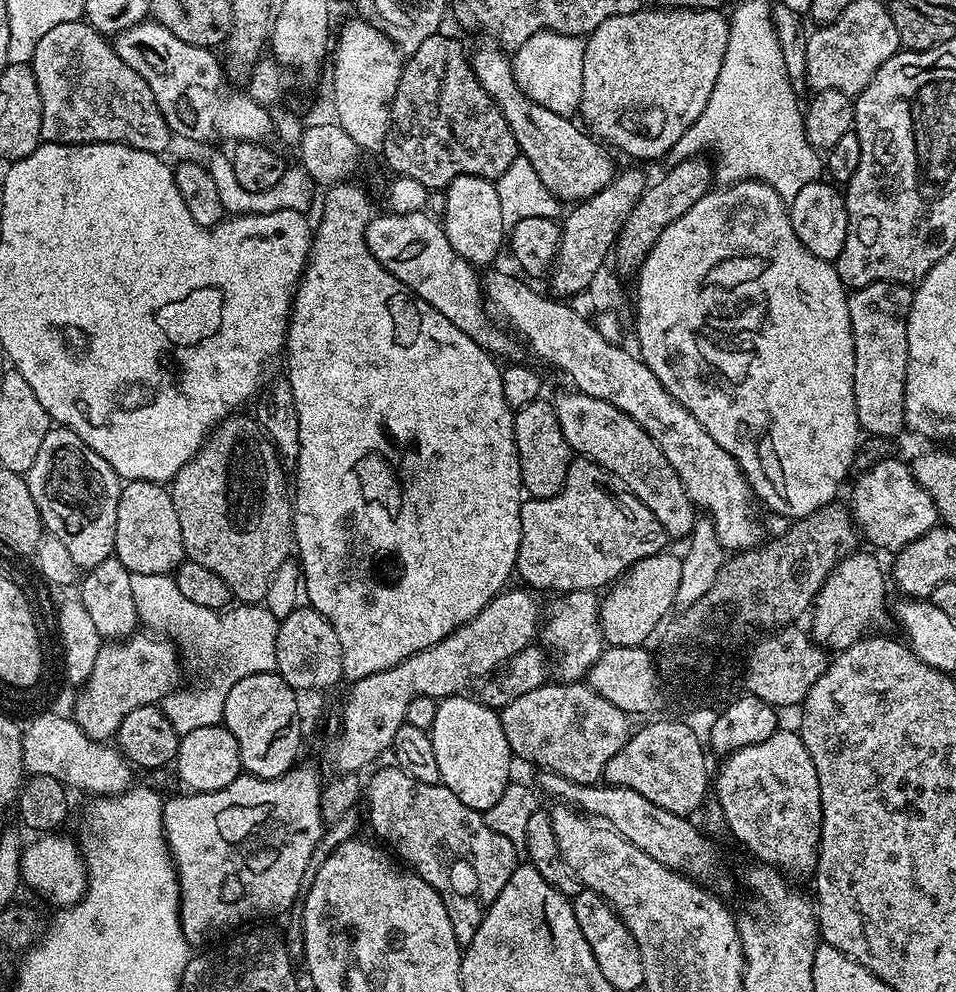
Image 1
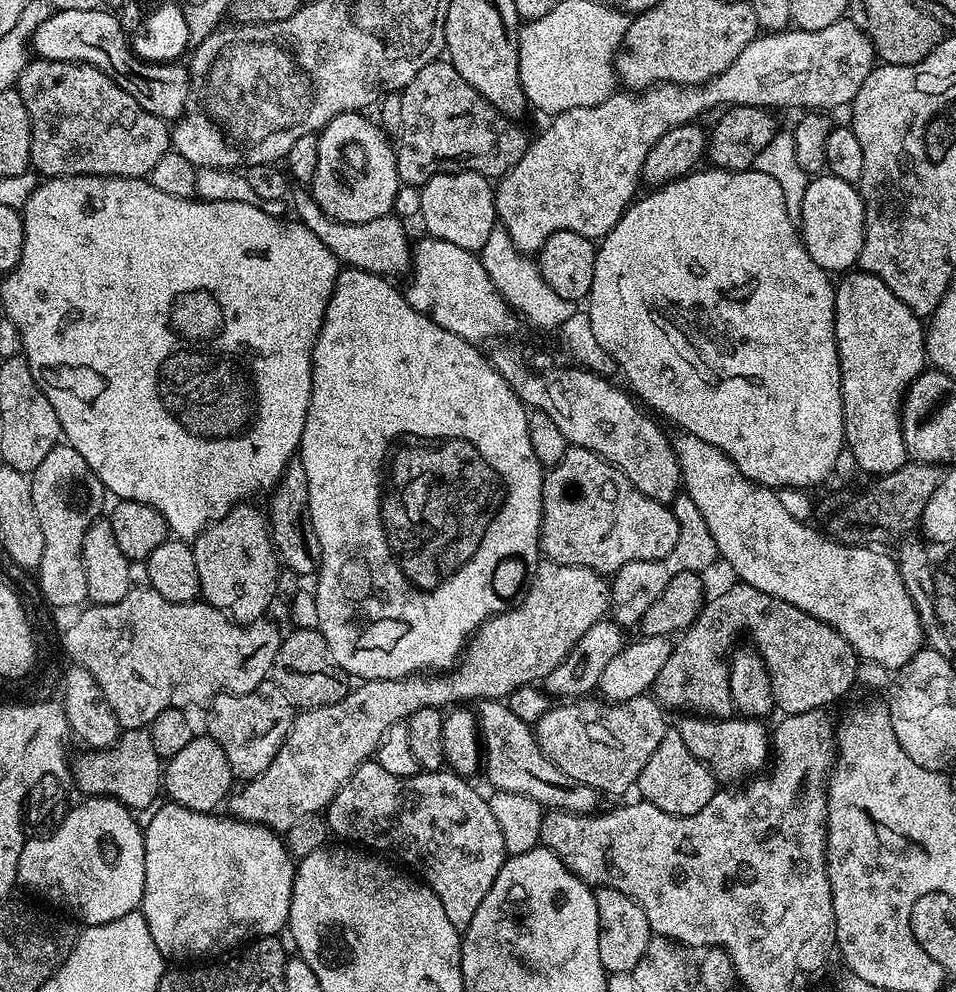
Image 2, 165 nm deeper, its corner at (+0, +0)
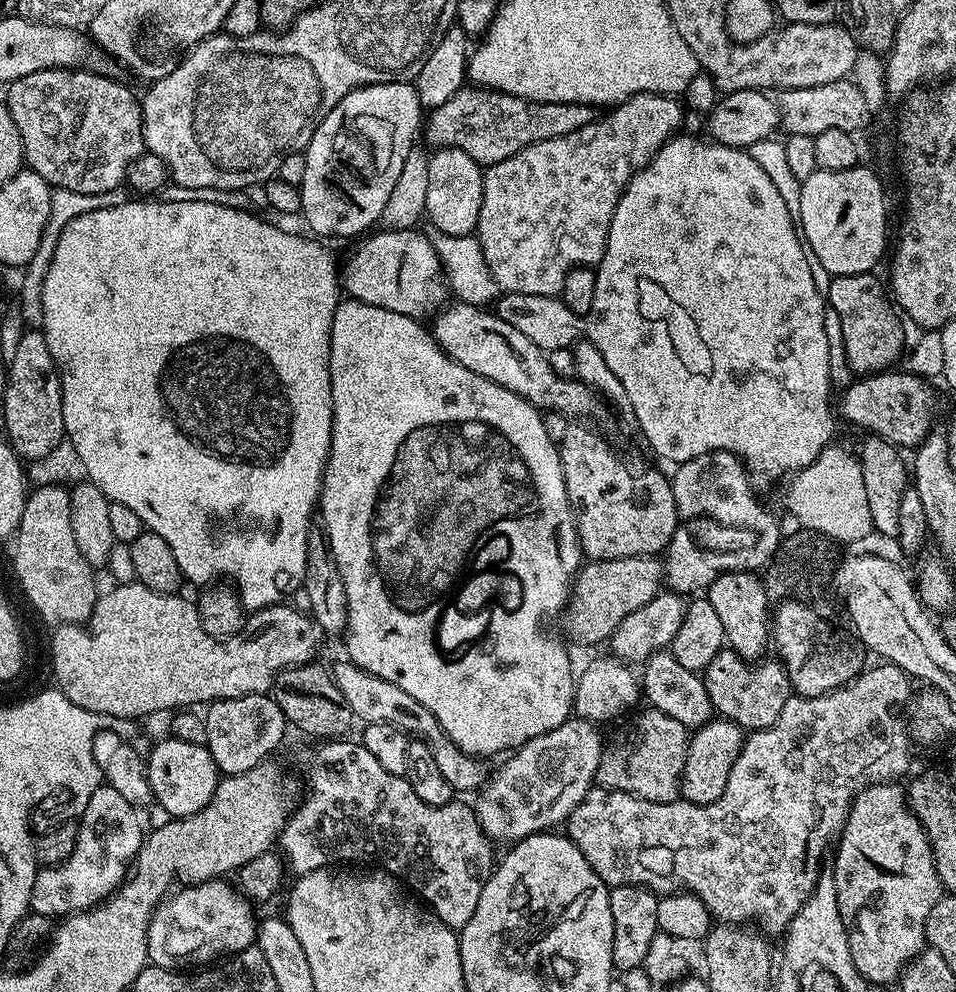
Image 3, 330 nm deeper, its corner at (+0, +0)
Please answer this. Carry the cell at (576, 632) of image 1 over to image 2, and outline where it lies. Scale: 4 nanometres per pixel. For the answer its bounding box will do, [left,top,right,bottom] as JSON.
[610,494,717,630]

